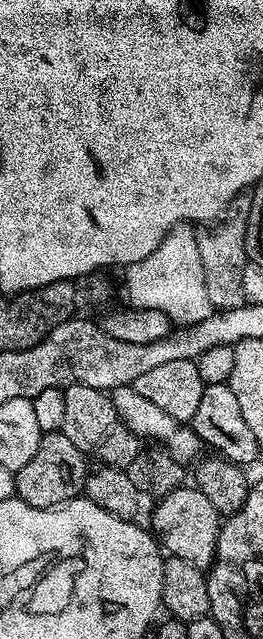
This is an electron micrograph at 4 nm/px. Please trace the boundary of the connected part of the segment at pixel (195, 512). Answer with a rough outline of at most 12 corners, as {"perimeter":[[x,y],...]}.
{"perimeter":[[197,486],[159,498],[149,526],[173,558],[203,569],[220,516]]}

